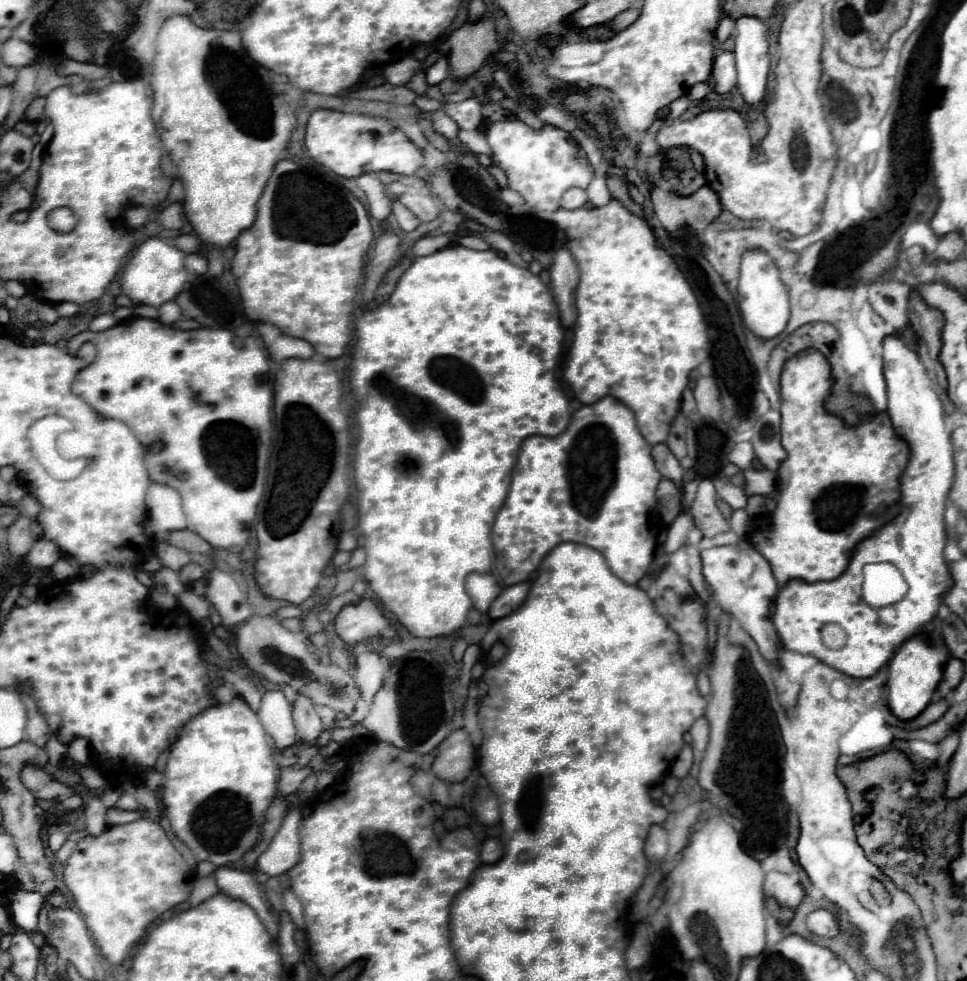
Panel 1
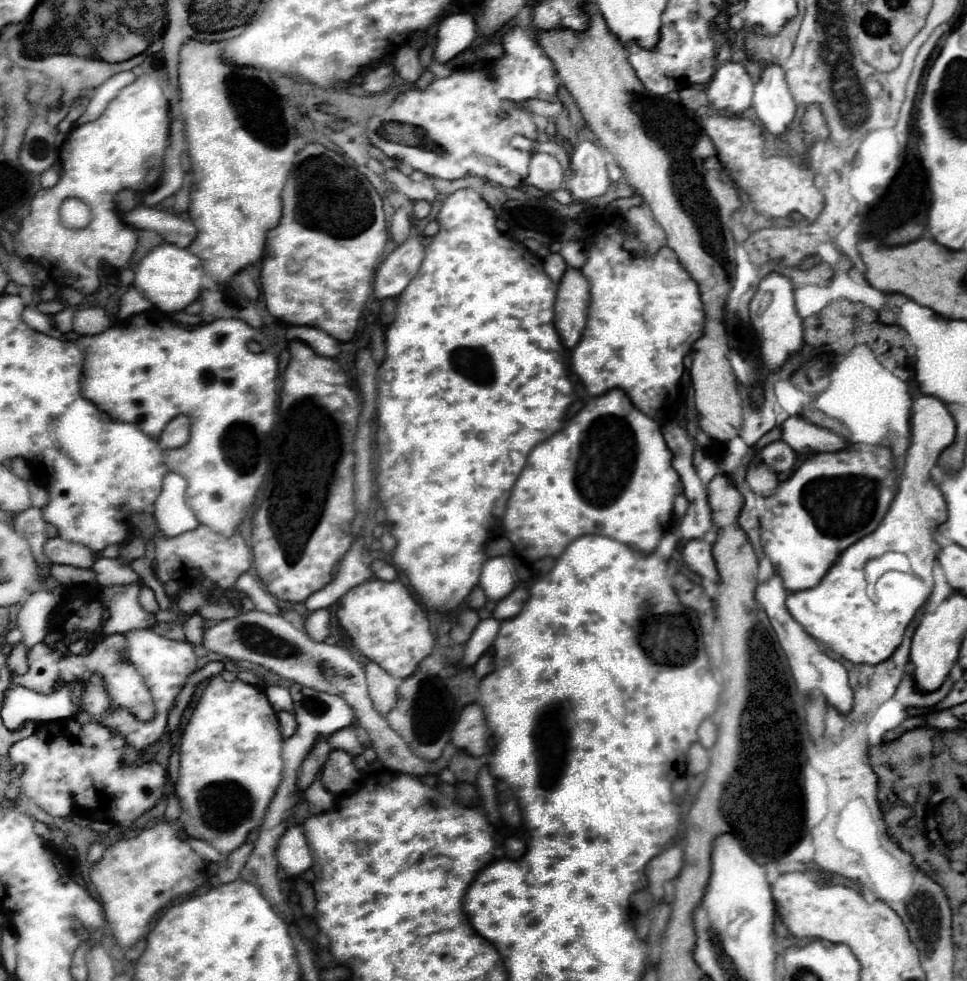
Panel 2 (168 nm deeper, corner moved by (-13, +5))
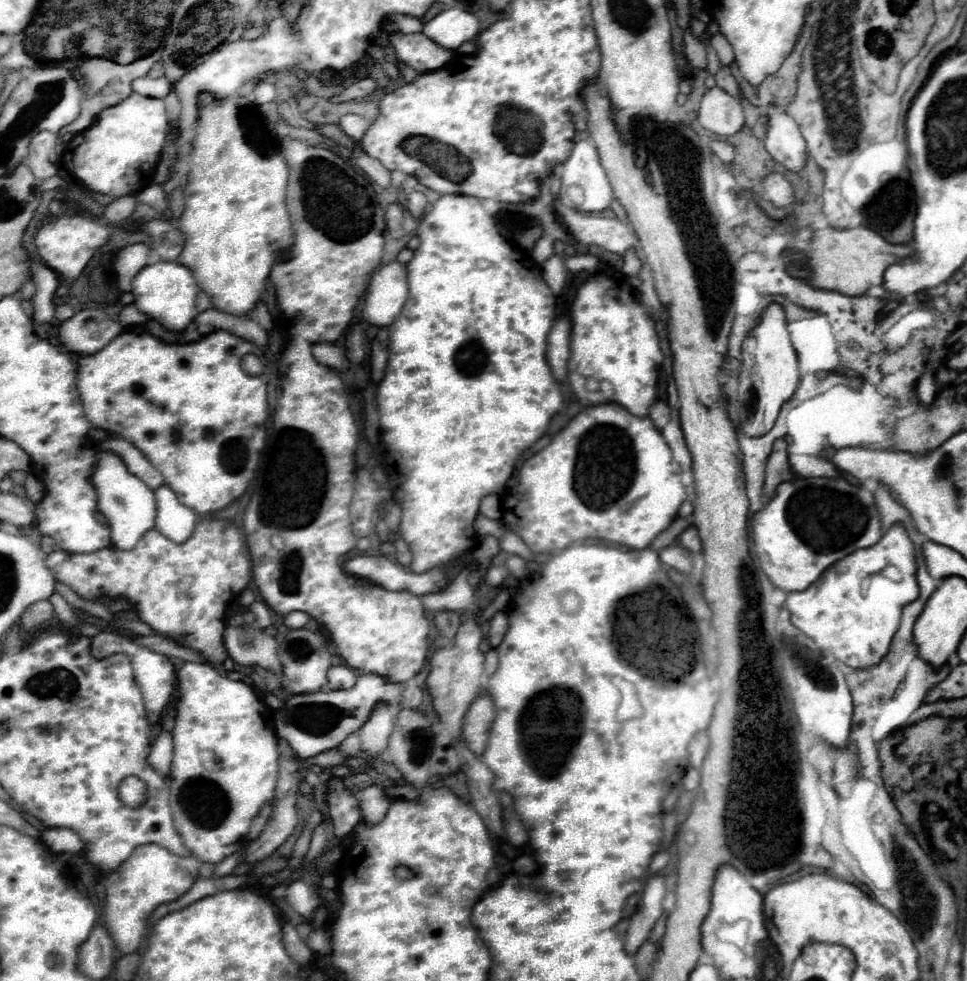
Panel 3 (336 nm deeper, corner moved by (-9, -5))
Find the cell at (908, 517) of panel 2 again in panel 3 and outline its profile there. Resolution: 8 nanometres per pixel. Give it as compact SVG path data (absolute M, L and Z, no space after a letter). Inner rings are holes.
M893 524L877 544L855 550L843 560L835 562L807 590L787 594L785 606L791 612L793 626L797 626L803 634L807 634L819 648L829 650L837 660L841 660L851 668L877 666L887 656L891 640L899 630L903 608L919 598L919 596L913 596L909 590L907 590L907 596L901 596L901 598L895 598L895 602L883 602L883 604L881 602L871 604L867 602L867 598L861 596L861 578L873 576L889 564L897 566L903 572L905 580L913 584L917 582L915 546L903 524Z

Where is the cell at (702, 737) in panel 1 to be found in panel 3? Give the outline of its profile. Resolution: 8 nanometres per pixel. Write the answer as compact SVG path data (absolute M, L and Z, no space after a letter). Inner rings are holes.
M701 732L697 734L691 744L689 744L689 754L691 754L691 766L699 768L703 764L703 758L705 758L705 752L707 752L707 734Z

